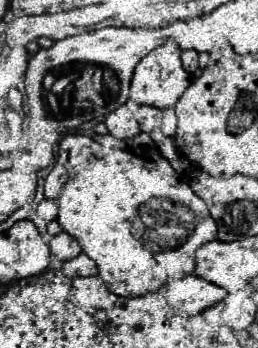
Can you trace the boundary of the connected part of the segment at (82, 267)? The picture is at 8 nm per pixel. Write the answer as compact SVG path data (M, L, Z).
M82 252L80 256L76 256L72 260L66 260L64 266L62 266L62 272L68 274L70 278L76 278L76 276L92 276L92 274L98 274L98 266Z

